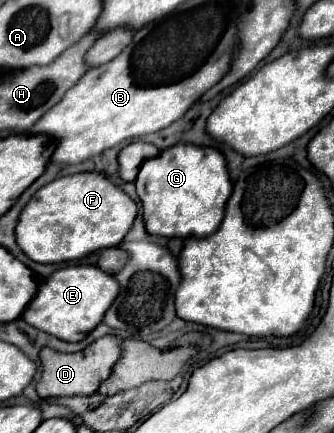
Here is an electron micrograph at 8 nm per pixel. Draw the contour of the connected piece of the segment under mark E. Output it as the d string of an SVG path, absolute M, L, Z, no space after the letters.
M69 265L51 273L21 313L21 319L31 327L45 331L63 341L81 341L95 325L101 323L103 313L109 309L119 293L117 281L95 265Z

